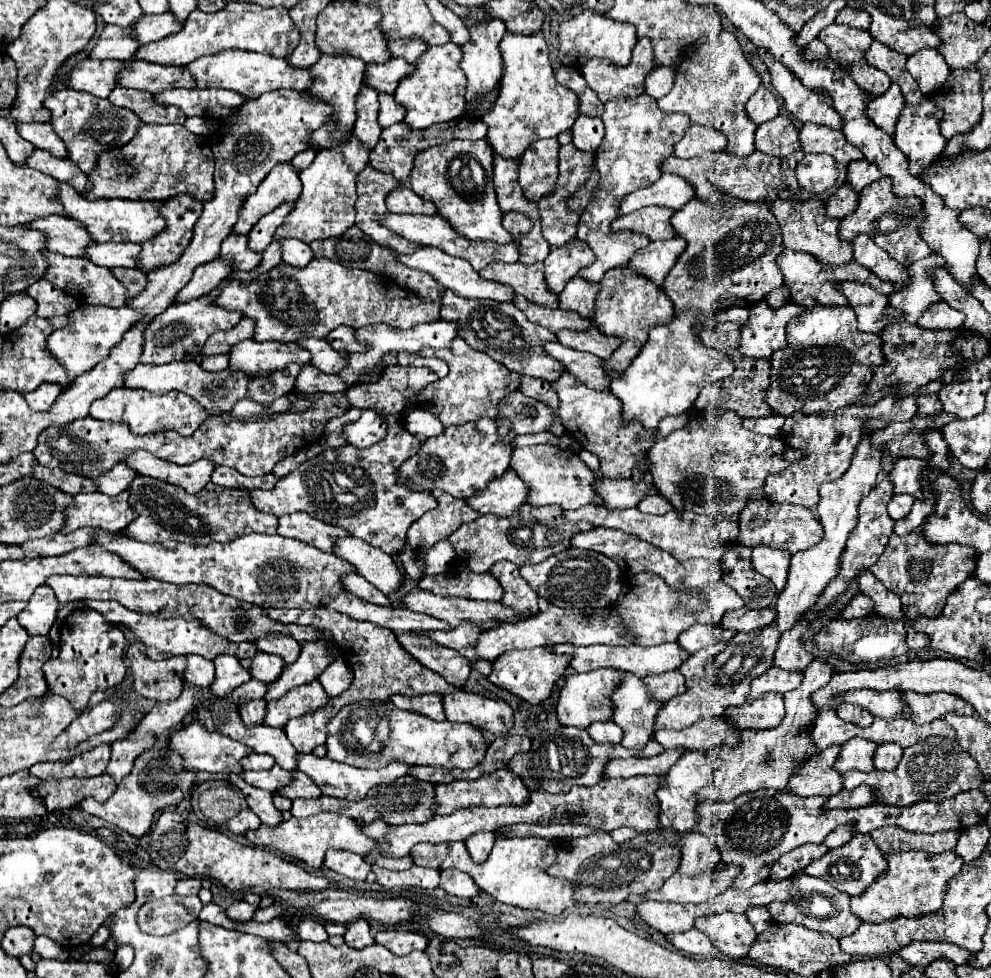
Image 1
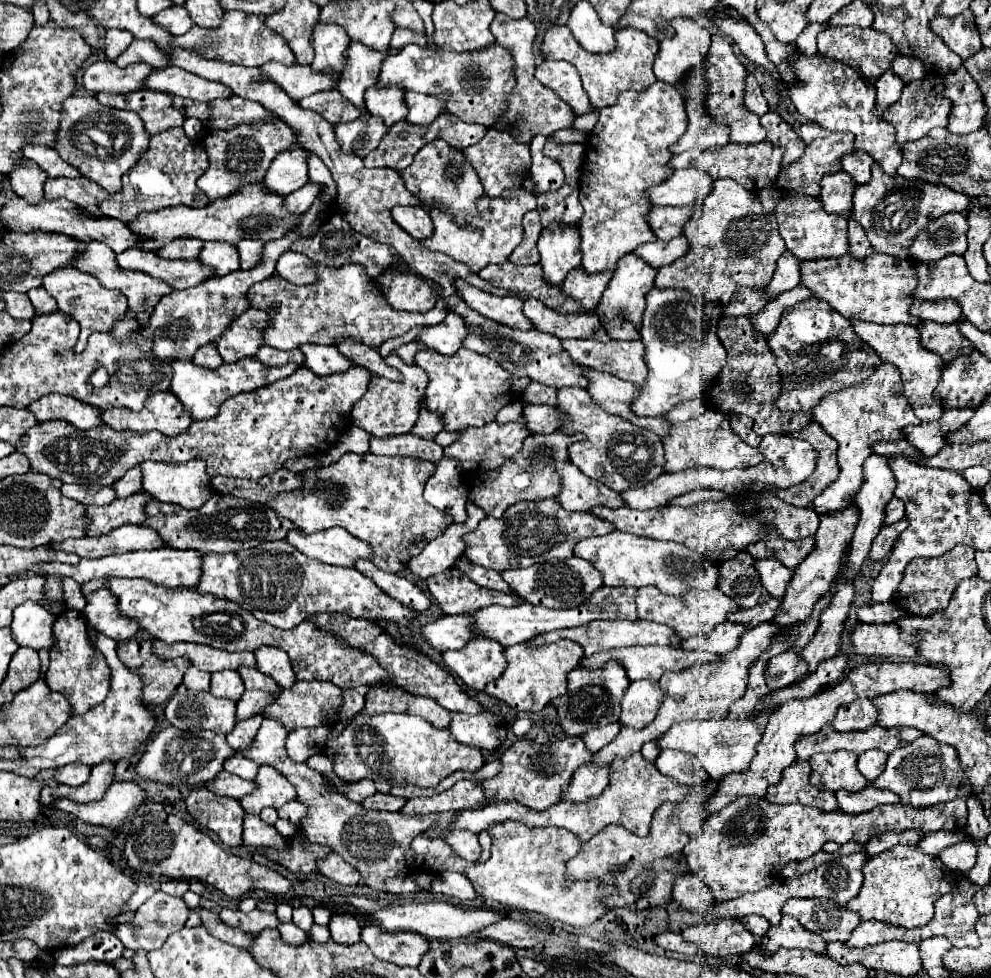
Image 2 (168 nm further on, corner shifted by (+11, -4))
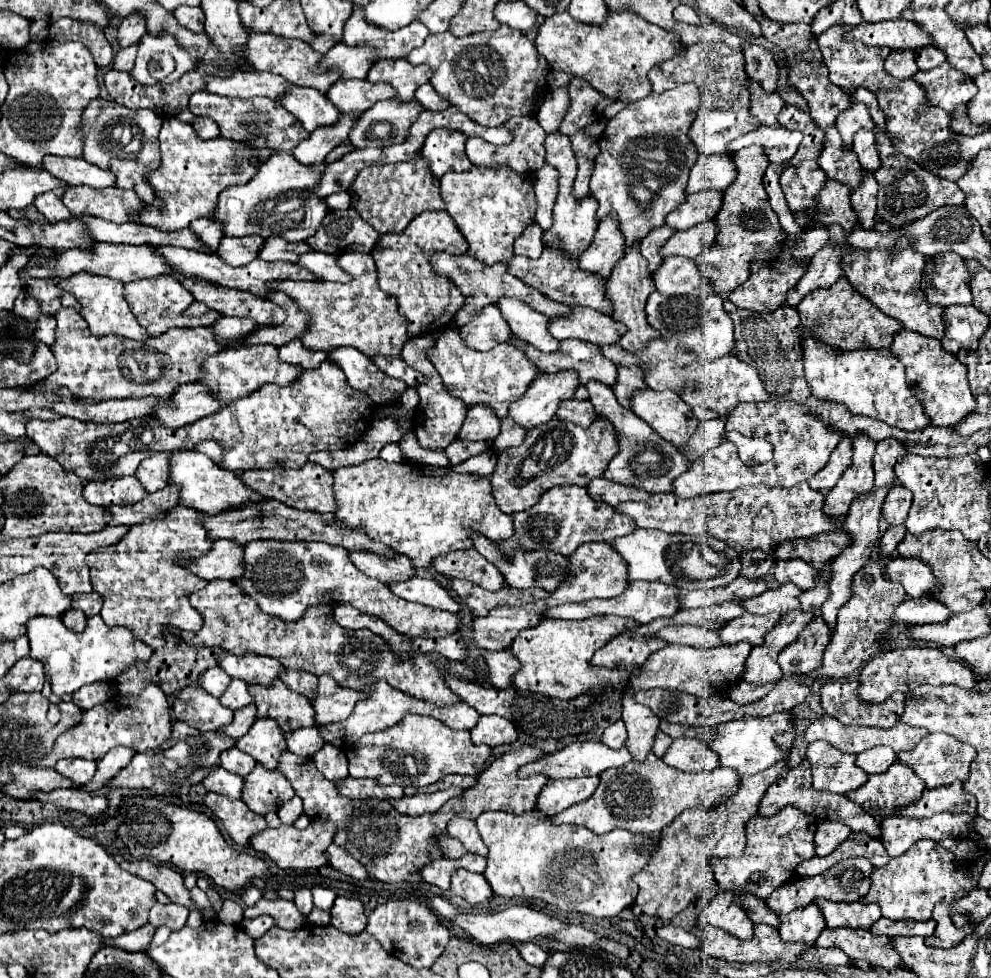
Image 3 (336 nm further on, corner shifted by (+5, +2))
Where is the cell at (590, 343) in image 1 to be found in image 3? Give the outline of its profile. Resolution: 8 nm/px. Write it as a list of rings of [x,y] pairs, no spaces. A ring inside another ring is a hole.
[[[652,339],[648,345],[636,353],[630,353],[620,347],[620,343],[614,345],[602,345],[600,347],[604,357],[608,357],[614,365],[634,367],[638,365],[644,373],[644,381],[652,389],[670,389],[674,393],[680,393],[682,399],[688,405],[702,405],[712,411],[716,411],[720,417],[728,417],[728,413],[742,401],[766,401],[770,399],[756,369],[742,363],[736,355],[728,355],[722,359],[716,359],[714,363],[700,363],[692,353],[686,353],[678,349],[678,341],[662,341]]]

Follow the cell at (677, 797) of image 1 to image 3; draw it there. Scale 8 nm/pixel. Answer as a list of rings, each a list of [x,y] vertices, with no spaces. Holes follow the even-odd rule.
[[[676,739],[662,761],[670,767],[676,767],[686,773],[696,773],[696,771],[712,771],[716,769],[718,755],[710,749],[710,745],[702,739]]]

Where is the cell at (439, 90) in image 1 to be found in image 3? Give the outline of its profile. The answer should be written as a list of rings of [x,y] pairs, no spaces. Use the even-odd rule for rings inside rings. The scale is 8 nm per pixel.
[[[424,83],[422,87],[418,87],[416,99],[418,99],[418,103],[420,103],[424,109],[428,109],[428,111],[444,111],[444,109],[450,107],[450,103],[448,103],[444,97],[440,97],[428,83]]]

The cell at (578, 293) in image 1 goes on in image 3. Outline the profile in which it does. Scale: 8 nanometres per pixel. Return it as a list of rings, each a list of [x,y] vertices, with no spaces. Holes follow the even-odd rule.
[[[610,215],[598,223],[598,231],[594,235],[592,245],[586,249],[586,253],[582,253],[582,257],[578,257],[578,267],[582,271],[608,279],[622,257],[624,257],[622,233],[618,233],[618,223]]]

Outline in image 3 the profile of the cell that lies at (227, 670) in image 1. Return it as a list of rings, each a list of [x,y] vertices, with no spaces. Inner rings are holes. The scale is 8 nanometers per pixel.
[[[232,677],[226,693],[222,693],[222,697],[220,697],[220,703],[230,707],[232,711],[236,711],[244,705],[250,705],[252,701],[254,701],[254,697],[248,693],[246,683],[242,679],[236,679],[236,677]]]

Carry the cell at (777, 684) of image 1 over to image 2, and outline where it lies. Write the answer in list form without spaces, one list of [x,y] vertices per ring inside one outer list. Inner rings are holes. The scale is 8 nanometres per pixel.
[[[786,651],[770,659],[768,671],[766,671],[766,683],[774,691],[790,683],[796,683],[806,673],[808,673],[808,663],[802,659],[802,655],[794,651]]]

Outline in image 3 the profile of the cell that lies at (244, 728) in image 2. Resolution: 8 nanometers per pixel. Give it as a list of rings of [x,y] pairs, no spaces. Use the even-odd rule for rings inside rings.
[[[266,717],[266,719],[256,719],[250,731],[236,741],[236,747],[252,755],[266,769],[276,769],[278,757],[286,749],[286,741],[284,735],[278,731],[276,721]]]

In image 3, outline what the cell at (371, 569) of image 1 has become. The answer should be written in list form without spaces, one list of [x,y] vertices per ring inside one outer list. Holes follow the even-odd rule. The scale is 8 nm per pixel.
[[[410,577],[406,581],[390,581],[388,585],[398,597],[414,603],[422,603],[434,609],[444,609],[450,613],[458,613],[462,607],[432,579]]]

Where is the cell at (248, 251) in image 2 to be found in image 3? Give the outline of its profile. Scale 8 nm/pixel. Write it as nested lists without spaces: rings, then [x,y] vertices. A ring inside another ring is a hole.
[[[270,237],[266,239],[266,245],[262,245],[262,249],[258,251],[258,259],[264,261],[298,261],[300,253],[310,251],[310,245],[302,243],[290,243],[282,237]]]

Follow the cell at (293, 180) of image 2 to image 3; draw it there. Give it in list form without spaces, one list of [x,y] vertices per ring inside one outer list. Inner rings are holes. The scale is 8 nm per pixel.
[[[342,115],[340,121],[332,127],[322,127],[322,129],[316,129],[308,135],[308,139],[302,139],[294,149],[292,149],[292,155],[296,157],[298,163],[306,165],[306,167],[312,167],[312,165],[320,165],[324,161],[324,157],[336,147],[340,145],[342,141],[346,143],[348,141],[348,133],[350,133],[350,127],[354,123],[356,117],[352,115]]]

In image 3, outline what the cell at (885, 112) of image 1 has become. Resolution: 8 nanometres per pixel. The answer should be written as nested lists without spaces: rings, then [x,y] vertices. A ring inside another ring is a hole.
[[[914,51],[890,53],[890,57],[886,59],[886,71],[888,71],[892,77],[898,77],[898,79],[912,77],[912,75],[918,71],[916,61],[914,61]]]

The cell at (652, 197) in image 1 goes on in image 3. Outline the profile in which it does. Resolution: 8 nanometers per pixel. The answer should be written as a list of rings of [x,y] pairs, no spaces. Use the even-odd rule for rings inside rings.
[[[698,155],[690,179],[686,185],[686,193],[700,193],[706,189],[724,191],[734,181],[734,161],[728,155]]]

